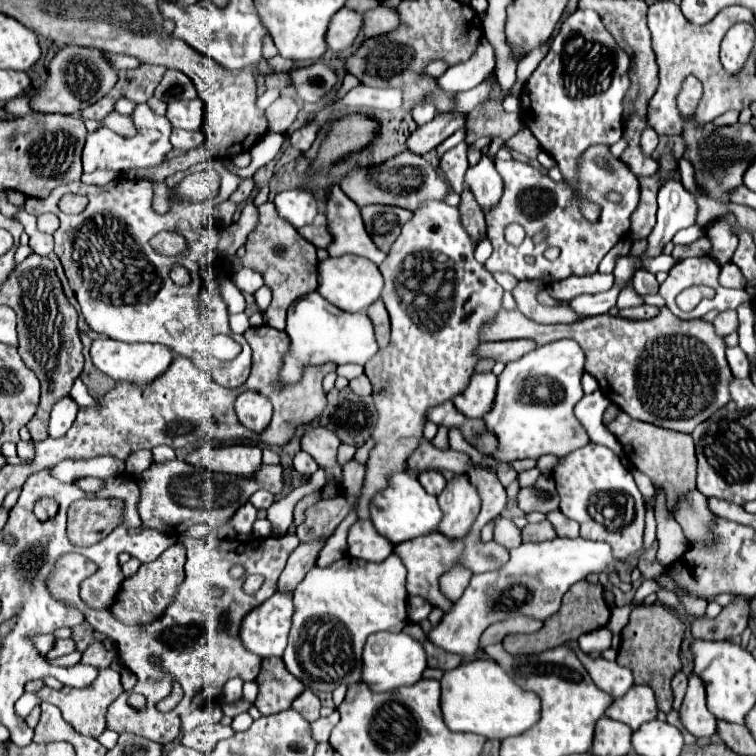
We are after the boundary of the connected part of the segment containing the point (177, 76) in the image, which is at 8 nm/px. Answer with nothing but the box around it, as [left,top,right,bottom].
[154,71,198,103]

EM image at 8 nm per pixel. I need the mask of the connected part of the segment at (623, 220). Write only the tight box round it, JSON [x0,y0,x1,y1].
[484,157,640,285]

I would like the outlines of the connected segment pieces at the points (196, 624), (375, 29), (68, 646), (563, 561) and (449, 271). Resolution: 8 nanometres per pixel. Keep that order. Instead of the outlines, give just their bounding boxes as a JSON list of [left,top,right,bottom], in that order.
[[46,533,298,743],[362,5,400,37],[47,639,74,659],[428,537,618,657],[358,201,504,519]]

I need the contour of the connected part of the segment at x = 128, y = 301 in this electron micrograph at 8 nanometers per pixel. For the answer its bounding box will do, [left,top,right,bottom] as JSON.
[24,179,252,387]

